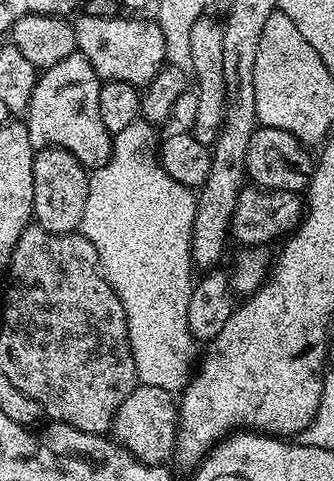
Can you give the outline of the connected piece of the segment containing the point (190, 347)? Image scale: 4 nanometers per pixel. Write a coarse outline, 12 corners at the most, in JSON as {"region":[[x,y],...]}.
{"region":[[114,135],[80,230],[126,314],[137,383],[180,392],[196,194]]}

